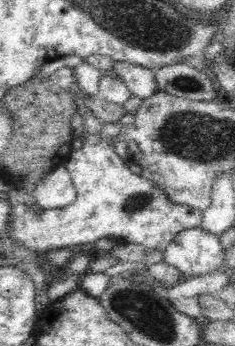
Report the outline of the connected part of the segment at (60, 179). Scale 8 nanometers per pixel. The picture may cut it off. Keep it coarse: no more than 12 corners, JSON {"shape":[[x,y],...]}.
{"shape":[[64,163],[30,192],[43,210],[66,208],[77,198]]}

